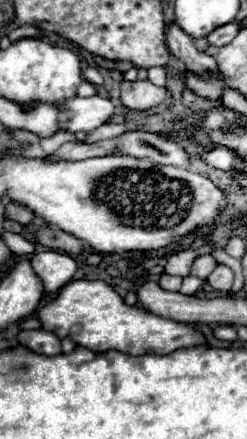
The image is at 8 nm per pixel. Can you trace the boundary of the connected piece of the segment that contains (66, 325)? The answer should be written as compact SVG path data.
M73 280L55 298L45 304L37 318L43 328L55 332L59 338L69 336L75 344L93 352L119 350L131 356L139 354L171 354L179 348L207 346L207 338L189 324L181 324L157 316L141 306L129 306L125 300L103 280Z

